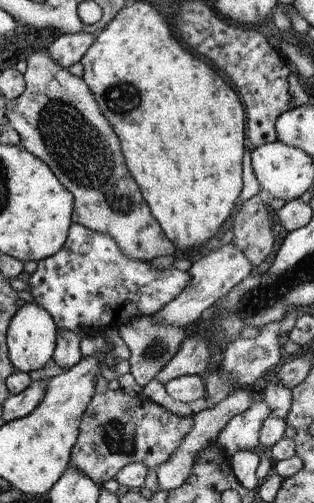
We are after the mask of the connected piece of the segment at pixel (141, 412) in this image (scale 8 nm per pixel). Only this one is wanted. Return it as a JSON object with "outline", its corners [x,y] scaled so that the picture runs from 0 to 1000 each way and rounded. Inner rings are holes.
{"outline":[[[385,773],[296,783],[271,817],[252,833],[220,924],[306,962],[334,962],[404,922],[455,920],[484,936],[538,915],[538,907],[570,891],[583,867],[615,851],[611,825],[561,827],[462,787]]]}

